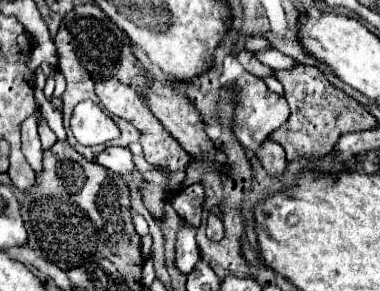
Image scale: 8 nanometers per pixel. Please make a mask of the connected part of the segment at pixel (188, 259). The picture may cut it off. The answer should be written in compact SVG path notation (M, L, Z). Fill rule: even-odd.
M181 223L177 231L177 243L175 243L175 267L179 273L189 275L199 261L199 247L195 243L195 227L189 223Z

